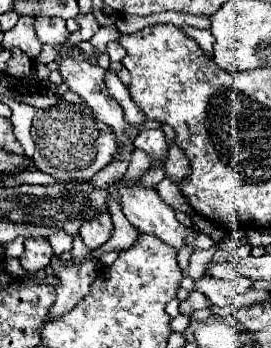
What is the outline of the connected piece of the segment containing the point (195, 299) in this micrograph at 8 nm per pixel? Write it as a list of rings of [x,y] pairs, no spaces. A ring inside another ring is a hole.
[[[192,292],[184,302],[180,302],[180,314],[184,314],[184,316],[190,316],[192,312],[196,312],[196,310],[202,310],[202,308],[208,308],[210,306],[210,302],[206,300],[206,296],[204,294],[200,294],[200,292]]]

